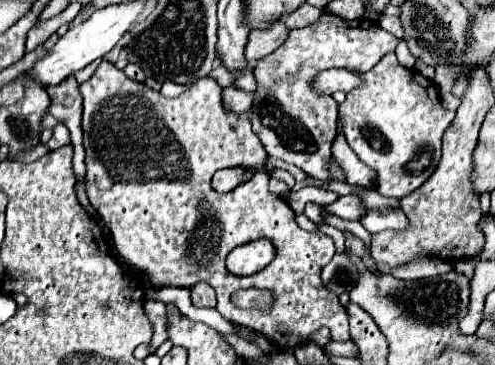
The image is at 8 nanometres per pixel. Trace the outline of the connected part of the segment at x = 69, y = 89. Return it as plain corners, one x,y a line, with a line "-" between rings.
66,79
62,81
58,87
48,87
48,95
52,99
50,105
50,113
60,119
72,135
72,147
74,147
74,159
72,159
72,167
74,167
74,175
76,179
84,181
84,147
82,147
82,127
80,127
80,119
82,119
82,95
78,89
76,79

